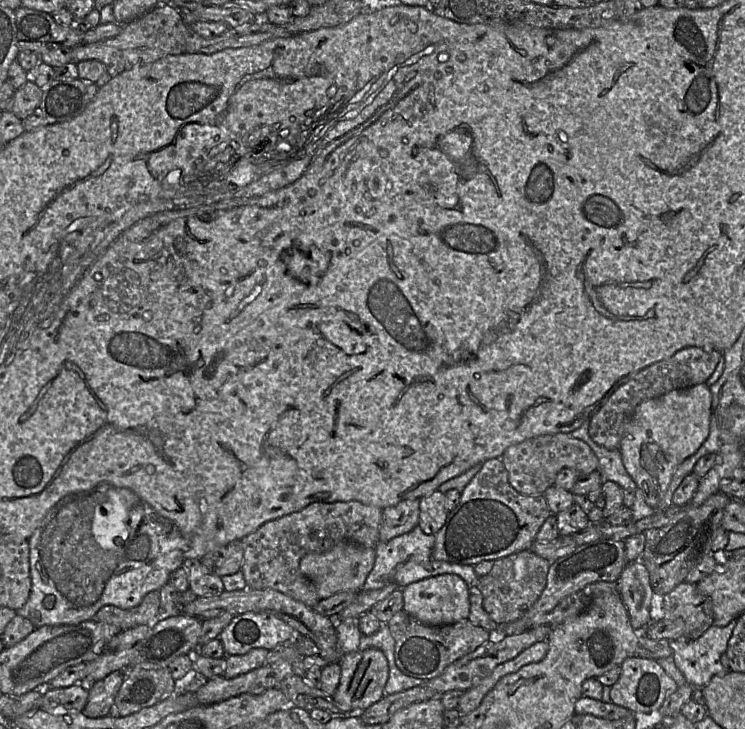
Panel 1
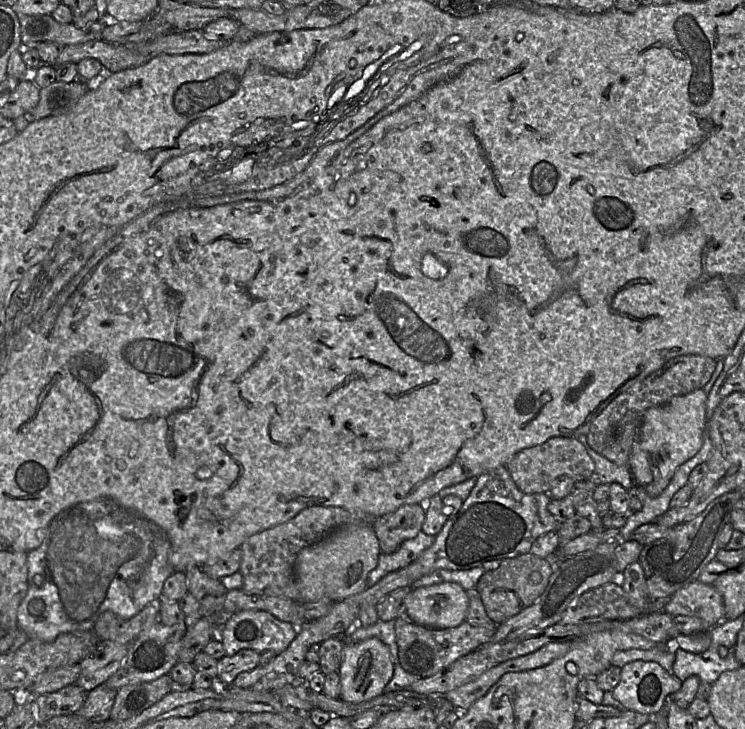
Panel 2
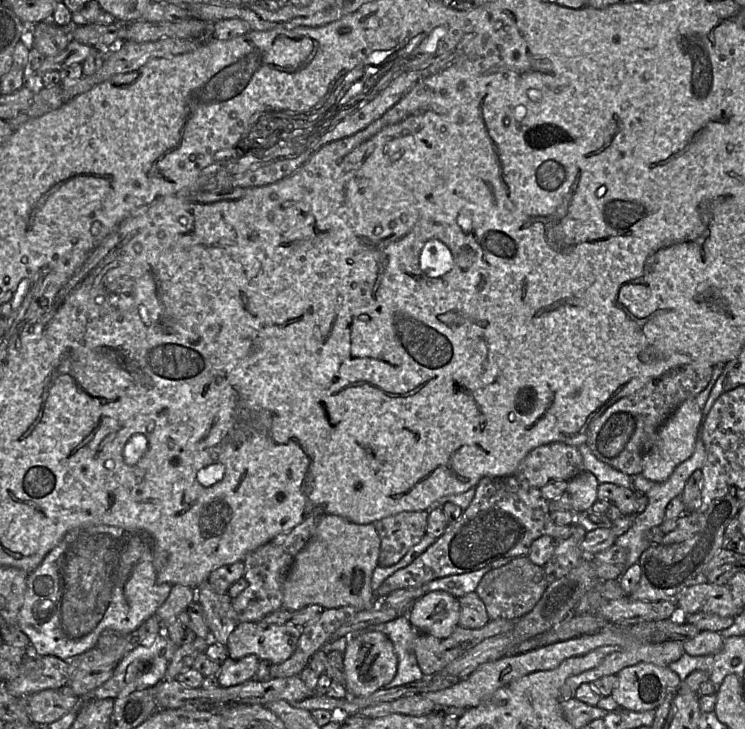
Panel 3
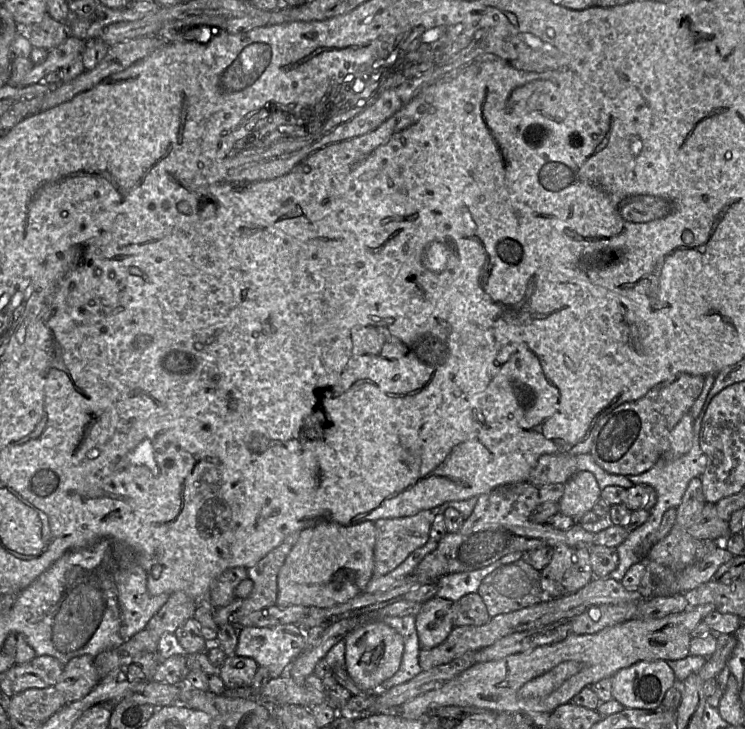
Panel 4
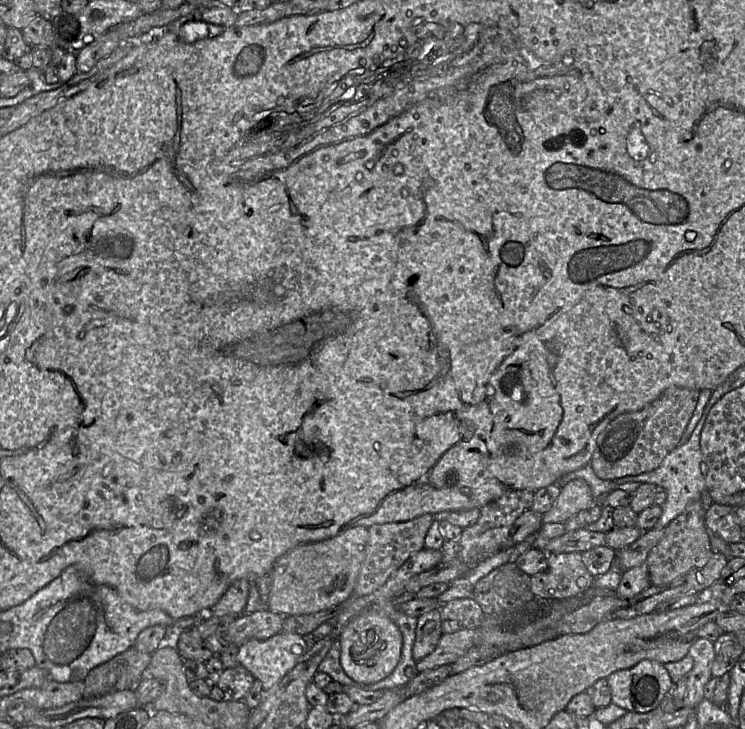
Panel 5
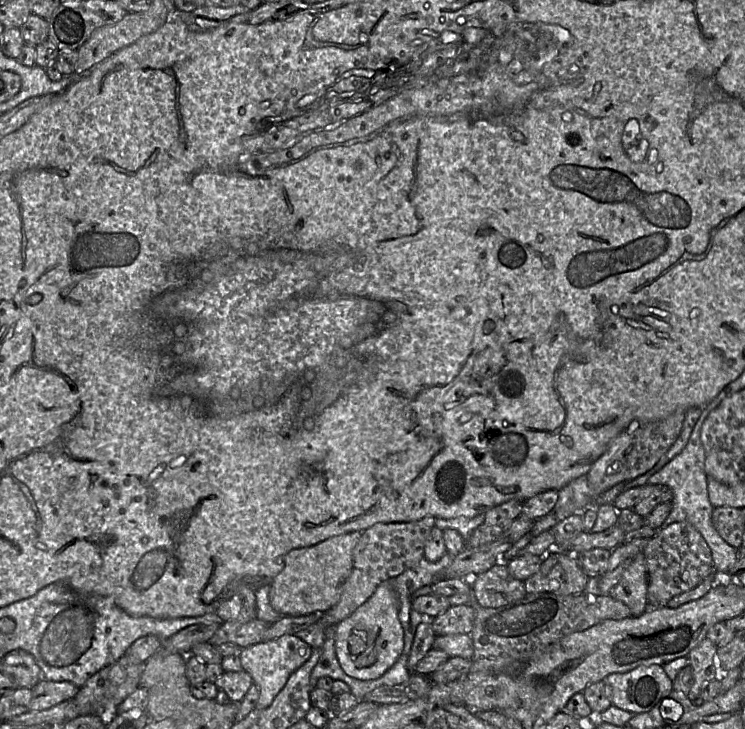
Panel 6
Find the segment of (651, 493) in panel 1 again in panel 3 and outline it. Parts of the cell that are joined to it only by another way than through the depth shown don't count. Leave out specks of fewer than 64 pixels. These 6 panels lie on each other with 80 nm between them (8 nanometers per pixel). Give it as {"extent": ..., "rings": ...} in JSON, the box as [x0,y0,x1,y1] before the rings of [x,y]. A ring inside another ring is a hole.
{"extent":[641,398,702,482],"rings":[[[696,398],[687,399],[679,405],[659,429],[653,446],[643,455],[641,474],[653,482],[666,481],[674,469],[693,454],[701,418],[702,408]]]}

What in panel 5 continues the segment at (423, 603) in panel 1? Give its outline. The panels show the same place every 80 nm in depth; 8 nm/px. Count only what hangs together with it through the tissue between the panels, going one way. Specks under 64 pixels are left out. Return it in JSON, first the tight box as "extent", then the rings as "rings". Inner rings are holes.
{"extent":[413,608,443,662],"rings":[[[440,608],[431,610],[417,619],[413,646],[413,658],[416,662],[432,653],[443,635]]]}

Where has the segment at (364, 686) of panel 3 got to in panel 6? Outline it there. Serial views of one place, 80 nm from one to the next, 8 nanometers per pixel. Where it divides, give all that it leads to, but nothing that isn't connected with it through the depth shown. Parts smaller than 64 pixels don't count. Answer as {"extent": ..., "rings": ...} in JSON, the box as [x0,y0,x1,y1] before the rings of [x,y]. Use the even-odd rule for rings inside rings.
{"extent":[336,580,404,680],"rings":[[[388,580],[381,583],[365,603],[336,625],[336,656],[348,676],[358,680],[375,680],[394,665],[404,647],[404,631],[398,612],[398,596],[392,580]]]}

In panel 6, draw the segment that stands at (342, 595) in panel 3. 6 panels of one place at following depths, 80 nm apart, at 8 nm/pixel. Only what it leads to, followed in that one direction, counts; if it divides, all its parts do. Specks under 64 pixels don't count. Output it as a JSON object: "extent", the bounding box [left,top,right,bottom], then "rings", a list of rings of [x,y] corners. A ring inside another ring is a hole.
{"extent":[269,532,362,616],"rings":[[[362,532],[331,537],[313,546],[291,550],[284,557],[284,568],[269,585],[269,602],[284,616],[325,613],[338,603],[343,586],[353,568],[353,549]]]}

